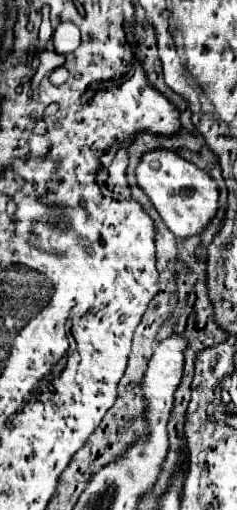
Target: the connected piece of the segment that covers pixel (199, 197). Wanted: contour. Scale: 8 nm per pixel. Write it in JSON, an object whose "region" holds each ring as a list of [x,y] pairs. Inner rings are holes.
{"region":[[[153,150],[141,158],[137,166],[137,180],[143,192],[151,198],[159,216],[167,224],[167,228],[179,238],[199,236],[207,224],[215,218],[219,208],[219,188],[215,180],[195,164],[179,158],[169,150]]]}

